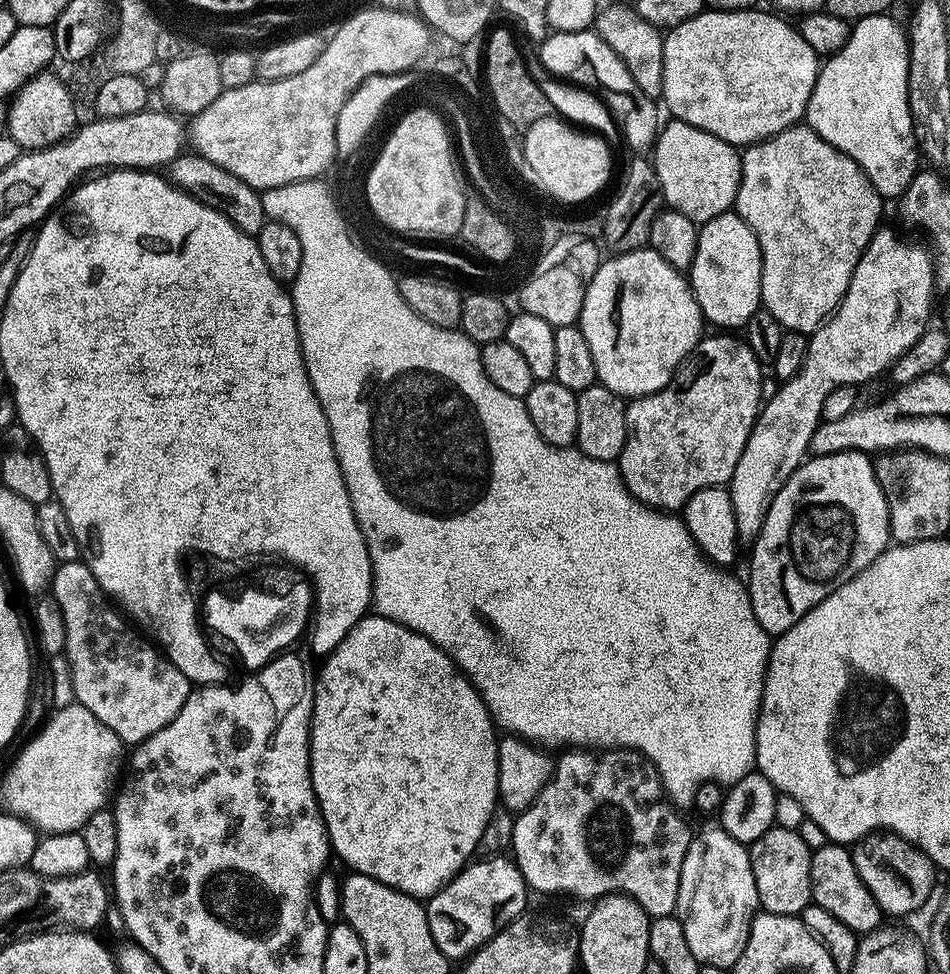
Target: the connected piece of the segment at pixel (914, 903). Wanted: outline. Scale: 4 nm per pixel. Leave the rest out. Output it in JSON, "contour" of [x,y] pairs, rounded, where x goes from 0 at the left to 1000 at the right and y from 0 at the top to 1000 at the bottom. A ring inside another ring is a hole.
{"contour":[[[923,852],[902,862],[896,872],[897,884],[903,893],[903,901],[920,918],[927,937],[952,940],[964,936],[977,924],[981,916],[981,895],[983,888],[977,878],[964,871],[956,862],[951,862],[942,854]]]}

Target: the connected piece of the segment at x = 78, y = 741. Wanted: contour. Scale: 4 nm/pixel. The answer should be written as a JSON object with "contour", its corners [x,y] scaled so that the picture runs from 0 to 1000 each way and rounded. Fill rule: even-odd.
{"contour":[[[77,721],[67,727],[59,727],[56,732],[56,735],[54,732],[49,736],[45,744],[47,747],[22,770],[21,777],[14,782],[4,801],[7,833],[46,856],[81,853],[87,850],[95,836],[106,833],[113,826],[109,825],[113,821],[115,824],[123,808],[122,796],[126,793],[126,779],[133,771],[133,765],[124,758],[124,754],[120,754],[116,745],[103,741],[103,737],[99,737],[99,733],[95,733],[95,729],[86,724]]]}

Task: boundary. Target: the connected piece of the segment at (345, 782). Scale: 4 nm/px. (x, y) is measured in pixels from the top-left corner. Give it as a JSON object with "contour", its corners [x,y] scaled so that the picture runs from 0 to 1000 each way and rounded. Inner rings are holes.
{"contour":[[[384,630],[378,639],[356,659],[352,668],[340,675],[337,695],[332,695],[328,711],[328,749],[324,757],[324,785],[328,792],[328,810],[337,825],[337,839],[345,852],[351,876],[354,875],[367,887],[372,896],[388,899],[406,910],[429,920],[453,922],[462,916],[485,891],[498,882],[504,860],[514,846],[519,845],[518,833],[524,830],[524,748],[509,718],[501,711],[501,705],[481,686],[480,681],[457,659],[444,651],[432,647],[404,632]]]}

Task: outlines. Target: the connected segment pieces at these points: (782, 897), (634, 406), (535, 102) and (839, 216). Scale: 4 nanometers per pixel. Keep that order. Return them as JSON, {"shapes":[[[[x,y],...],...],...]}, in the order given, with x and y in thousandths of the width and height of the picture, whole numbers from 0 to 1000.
{"shapes":[[[[814,848],[789,868],[794,910],[798,910],[800,932],[811,938],[841,941],[842,935],[855,927],[856,872],[844,864],[839,852]]],[[[754,343],[758,345],[742,344],[733,353],[733,358],[725,363],[719,372],[717,372],[712,383],[707,385],[707,392],[697,400],[686,402],[683,407],[671,407],[660,416],[661,424],[659,425],[659,454],[655,458],[655,466],[651,473],[651,479],[657,498],[663,503],[663,507],[667,507],[667,511],[672,511],[677,517],[681,517],[683,522],[694,522],[696,524],[716,524],[719,523],[723,513],[732,507],[733,504],[752,499],[765,498],[772,489],[773,478],[776,477],[777,470],[780,469],[781,462],[787,453],[787,448],[795,435],[795,429],[802,417],[802,406],[800,407],[800,390],[802,388],[800,381],[802,375],[797,369],[787,353],[768,346],[768,343]]],[[[520,29],[513,34],[509,42],[507,78],[514,81],[517,106],[522,107],[529,114],[529,119],[543,127],[544,132],[552,133],[557,127],[582,118],[581,107],[555,71],[545,41],[533,30]]],[[[835,129],[813,140],[809,144],[802,144],[798,148],[788,148],[782,153],[779,161],[779,194],[775,200],[773,217],[792,233],[798,248],[800,249],[800,264],[802,265],[802,281],[800,282],[800,306],[803,315],[807,316],[811,322],[821,332],[822,337],[836,341],[854,343],[860,341],[867,330],[875,325],[876,321],[884,315],[888,308],[895,287],[907,265],[914,249],[922,243],[927,233],[926,221],[931,218],[932,206],[928,204],[925,195],[916,187],[916,183],[886,154],[874,150],[874,146],[866,144],[856,131],[849,129]]]]}

